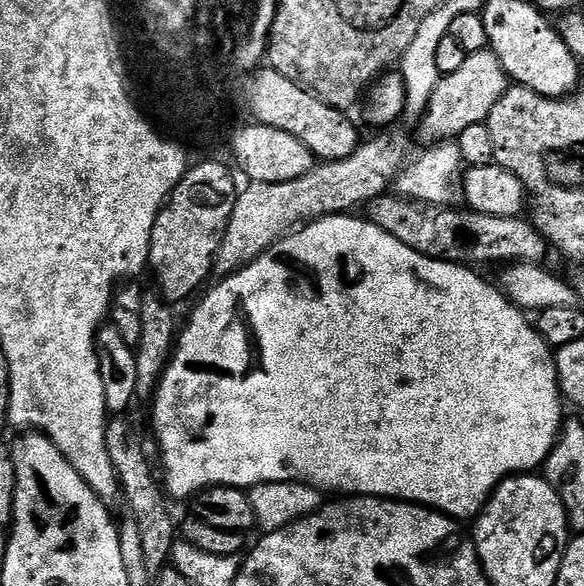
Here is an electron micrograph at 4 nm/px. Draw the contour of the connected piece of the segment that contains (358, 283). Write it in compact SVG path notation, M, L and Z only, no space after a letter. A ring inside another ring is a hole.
M334 214L323 216L320 220L311 220L308 224L292 231L279 243L268 248L257 260L245 265L238 272L228 273L221 281L200 297L201 305L189 316L189 321L184 321L180 329L173 357L169 359L169 365L165 367L165 373L161 375L161 381L154 394L151 407L153 407L153 428L157 431L157 444L161 447L161 464L165 467L163 472L163 484L170 497L188 501L196 497L197 493L206 488L254 488L256 484L270 484L271 482L299 482L309 484L312 488L321 489L322 493L337 492L333 494L348 494L354 496L380 496L387 500L399 500L410 504L420 504L426 508L432 508L444 512L450 518L456 518L459 513L465 512L470 518L480 516L485 508L485 503L492 496L494 488L499 487L509 476L529 474L540 469L551 450L557 444L557 437L561 434L563 415L561 416L561 386L557 383L557 362L554 349L537 333L536 327L531 323L530 317L521 308L510 300L504 291L496 284L488 284L477 272L472 272L472 267L461 262L451 260L436 260L430 256L419 254L411 250L411 246L403 246L399 238L387 234L379 226L375 226L367 218L361 220L357 214Z

